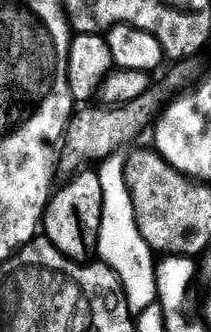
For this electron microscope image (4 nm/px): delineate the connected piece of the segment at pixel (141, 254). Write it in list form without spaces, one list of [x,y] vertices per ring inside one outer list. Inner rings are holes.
[[[120,153],[109,155],[98,167],[102,181],[102,225],[98,255],[120,279],[127,275],[156,275],[157,262],[154,260],[154,252],[146,245],[138,229],[134,217],[134,201],[126,185],[128,160],[121,155]]]

